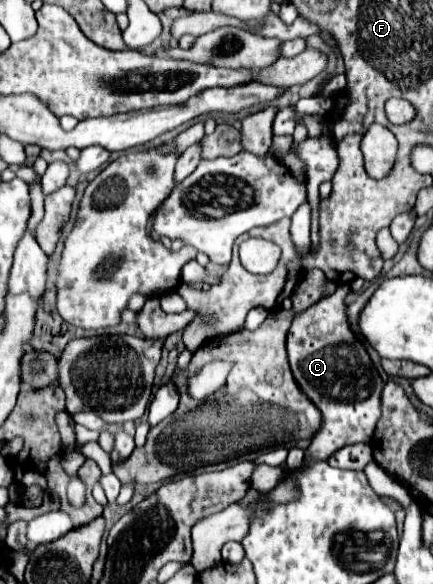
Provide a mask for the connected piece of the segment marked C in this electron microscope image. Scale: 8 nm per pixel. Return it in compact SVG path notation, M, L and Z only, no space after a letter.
M339 287L335 293L323 297L319 303L311 305L307 311L295 315L289 335L287 335L287 355L291 373L299 385L299 389L307 395L307 399L319 409L321 413L321 427L311 439L311 445L305 449L305 459L309 461L323 461L333 455L337 449L355 443L369 443L375 431L375 425L381 417L381 391L383 379L379 377L377 369L373 367L369 353L363 341L351 331L347 319L347 303L345 297L349 295L349 287Z

